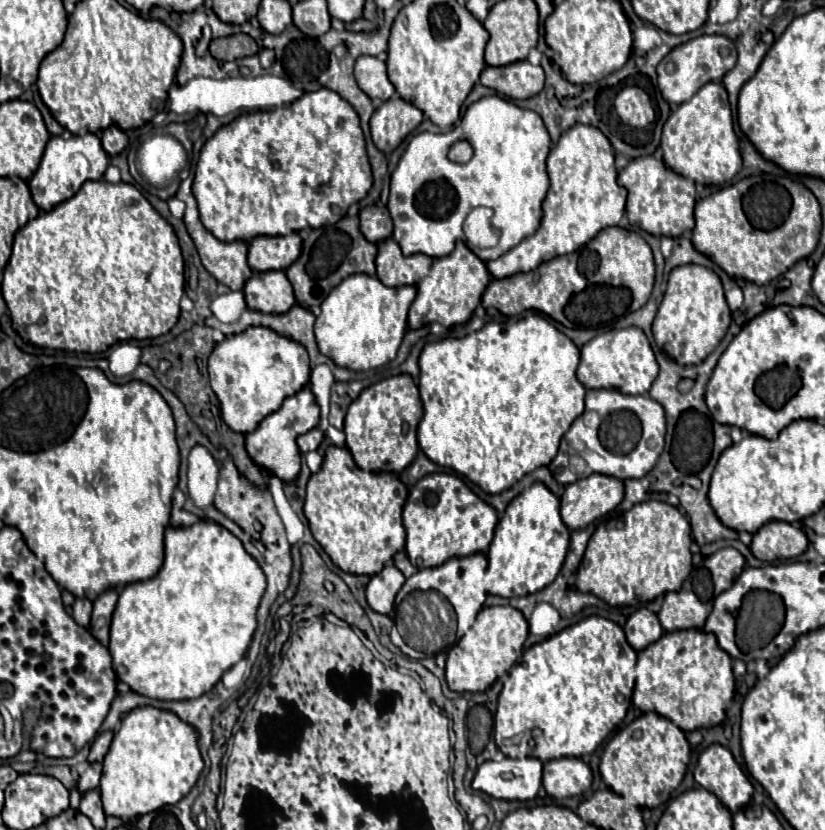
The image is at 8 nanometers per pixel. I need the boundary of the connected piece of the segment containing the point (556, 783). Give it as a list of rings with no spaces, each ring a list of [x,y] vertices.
[[[559,758],[543,764],[543,786],[551,798],[583,794],[591,780],[591,768],[581,758]]]

